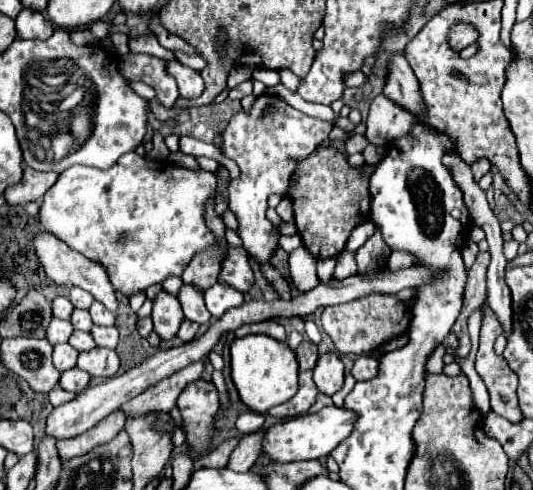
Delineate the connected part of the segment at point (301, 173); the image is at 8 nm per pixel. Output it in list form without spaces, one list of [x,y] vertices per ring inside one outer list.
[[[331,147],[311,153],[307,159],[299,161],[299,165],[293,173],[293,175],[297,175],[297,185],[291,191],[287,191],[285,195],[293,201],[297,231],[303,239],[303,245],[309,249],[309,253],[313,257],[327,259],[327,257],[339,255],[343,251],[345,241],[347,241],[349,233],[353,231],[353,227],[357,227],[369,219],[369,175],[371,175],[371,171],[373,171],[373,167],[369,167],[369,165],[365,165],[363,171],[351,169],[347,165],[347,157],[341,151],[335,151]]]

